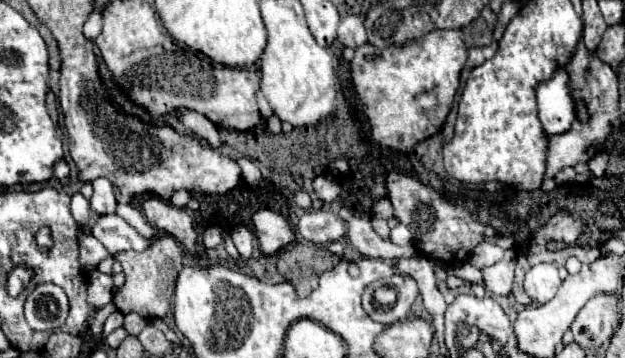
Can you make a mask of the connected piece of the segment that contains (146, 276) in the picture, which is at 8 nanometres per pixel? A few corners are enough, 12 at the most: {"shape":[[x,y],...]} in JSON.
{"shape":[[161,236],[143,252],[119,252],[125,284],[117,310],[163,318],[183,250]]}

